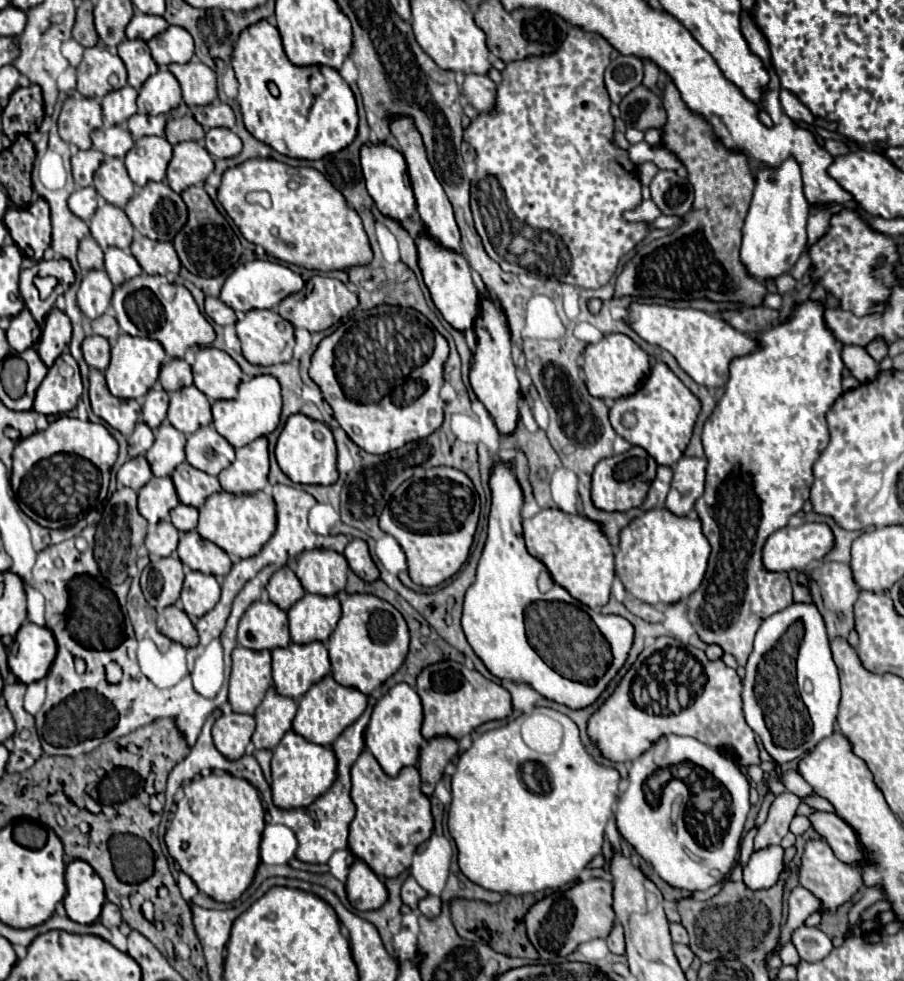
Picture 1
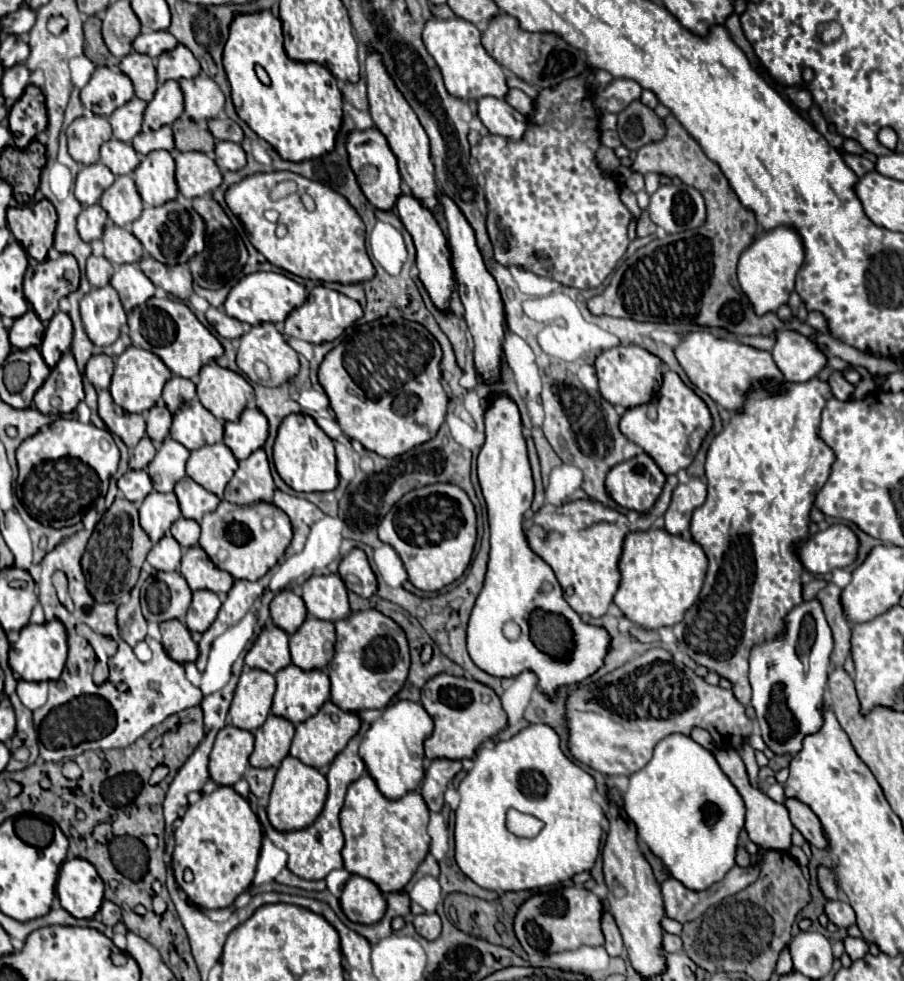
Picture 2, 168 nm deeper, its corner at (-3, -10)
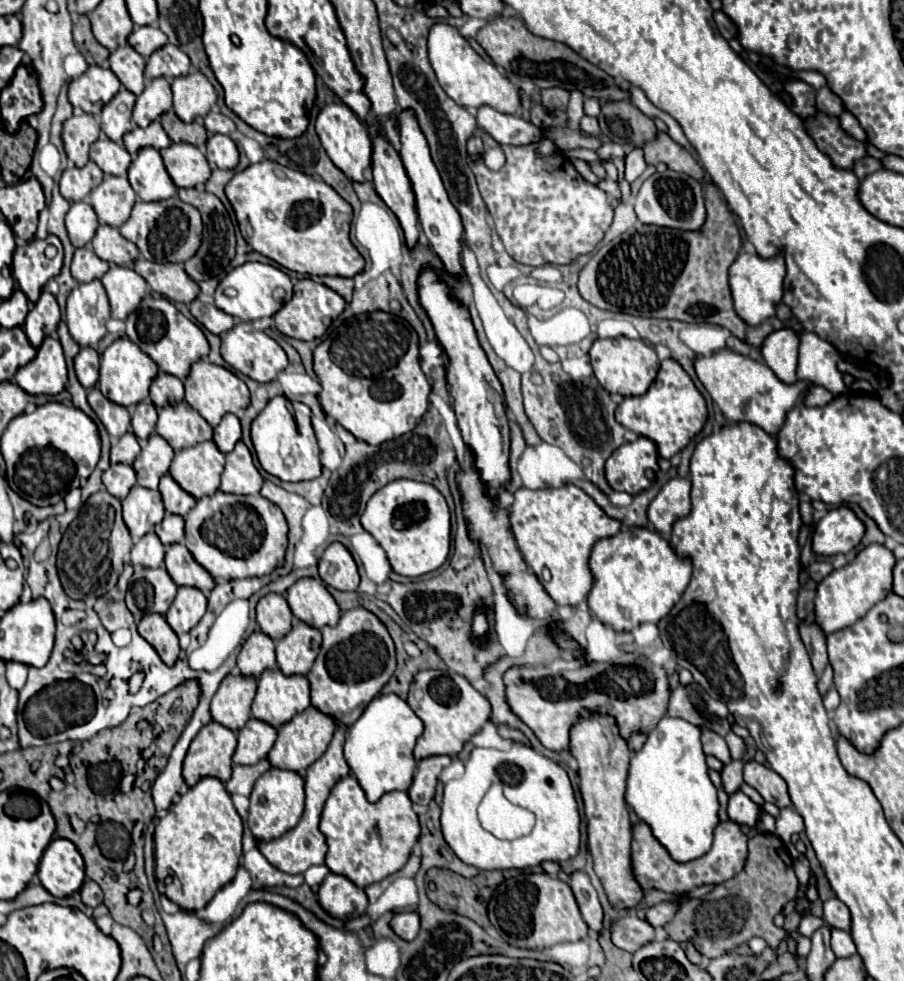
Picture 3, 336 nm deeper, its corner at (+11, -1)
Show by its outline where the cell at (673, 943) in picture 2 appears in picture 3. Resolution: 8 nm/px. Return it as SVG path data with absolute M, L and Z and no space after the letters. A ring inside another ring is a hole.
M628 913L628 915L614 919L612 941L616 947L634 953L642 945L654 939L656 939L656 929L646 919L638 919L636 913Z

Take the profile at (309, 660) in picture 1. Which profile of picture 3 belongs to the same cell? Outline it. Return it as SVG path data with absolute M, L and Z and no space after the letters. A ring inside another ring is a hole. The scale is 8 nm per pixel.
M268 669L260 675L258 691L252 703L256 719L278 729L308 707L310 681L304 675L284 675L280 669Z

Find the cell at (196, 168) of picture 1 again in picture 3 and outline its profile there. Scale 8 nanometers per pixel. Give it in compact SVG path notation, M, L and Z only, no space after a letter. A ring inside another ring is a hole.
M172 143L170 147L160 149L160 155L176 187L196 187L210 177L210 165L196 145Z

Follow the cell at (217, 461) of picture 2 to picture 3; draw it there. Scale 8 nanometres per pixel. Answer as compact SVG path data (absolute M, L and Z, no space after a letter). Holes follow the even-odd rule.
M204 441L194 447L180 449L172 459L170 475L184 491L200 499L218 491L222 469L224 453L216 447L214 441Z

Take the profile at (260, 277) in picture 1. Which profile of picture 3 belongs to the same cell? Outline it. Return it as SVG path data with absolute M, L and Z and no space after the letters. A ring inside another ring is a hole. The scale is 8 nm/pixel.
M246 262L232 269L216 287L214 303L218 309L232 317L240 317L242 321L256 321L262 317L272 317L288 299L292 297L292 281L290 277L274 265L260 262Z

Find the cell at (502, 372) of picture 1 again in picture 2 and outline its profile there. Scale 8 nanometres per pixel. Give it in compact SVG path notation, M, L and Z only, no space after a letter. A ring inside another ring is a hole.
M440 192L440 206L444 212L444 220L446 220L446 240L448 240L450 254L452 254L450 262L454 266L456 290L464 304L464 320L474 338L474 366L482 380L494 382L494 380L498 380L498 374L500 374L502 340L504 340L504 324L506 324L504 304L502 304L496 280L486 270L482 254L476 246L474 228L466 222L462 210L458 210L458 206L450 198L446 198L446 194L442 194L442 192Z

